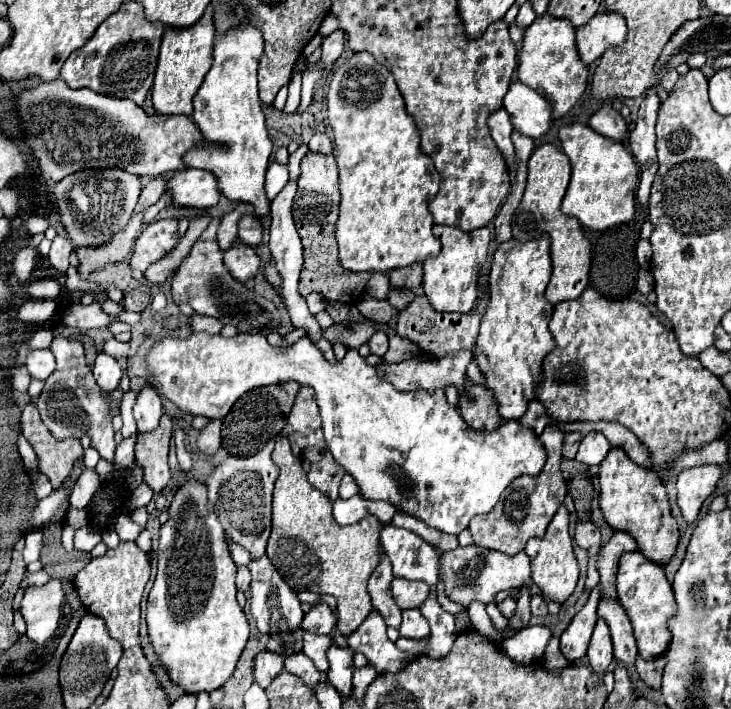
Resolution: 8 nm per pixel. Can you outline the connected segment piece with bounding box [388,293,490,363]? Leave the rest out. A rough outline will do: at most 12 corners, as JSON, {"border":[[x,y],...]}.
{"border":[[424,293],[396,313],[394,335],[428,357],[468,349],[490,297],[470,313],[436,313]]}

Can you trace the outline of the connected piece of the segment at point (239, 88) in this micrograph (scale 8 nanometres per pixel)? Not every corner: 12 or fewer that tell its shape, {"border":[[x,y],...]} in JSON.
{"border":[[246,17],[214,39],[192,119],[230,153],[188,153],[228,199],[270,213],[272,143]]}

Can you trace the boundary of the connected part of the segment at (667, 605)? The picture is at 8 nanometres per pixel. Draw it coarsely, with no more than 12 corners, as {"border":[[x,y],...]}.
{"border":[[640,551],[618,565],[618,601],[632,621],[640,655],[670,643],[676,613],[662,565]]}

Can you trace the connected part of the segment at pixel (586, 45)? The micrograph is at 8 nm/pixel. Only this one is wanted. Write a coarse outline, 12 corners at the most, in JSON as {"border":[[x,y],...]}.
{"border":[[616,11],[596,13],[576,29],[584,63],[626,41]]}

